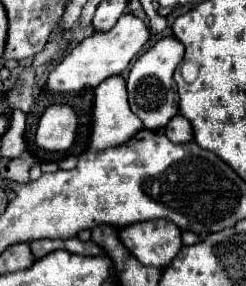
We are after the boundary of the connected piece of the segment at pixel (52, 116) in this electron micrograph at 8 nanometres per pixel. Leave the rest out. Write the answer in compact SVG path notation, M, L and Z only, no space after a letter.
M50 104L38 122L36 144L48 152L68 150L76 134L76 112L68 104Z

